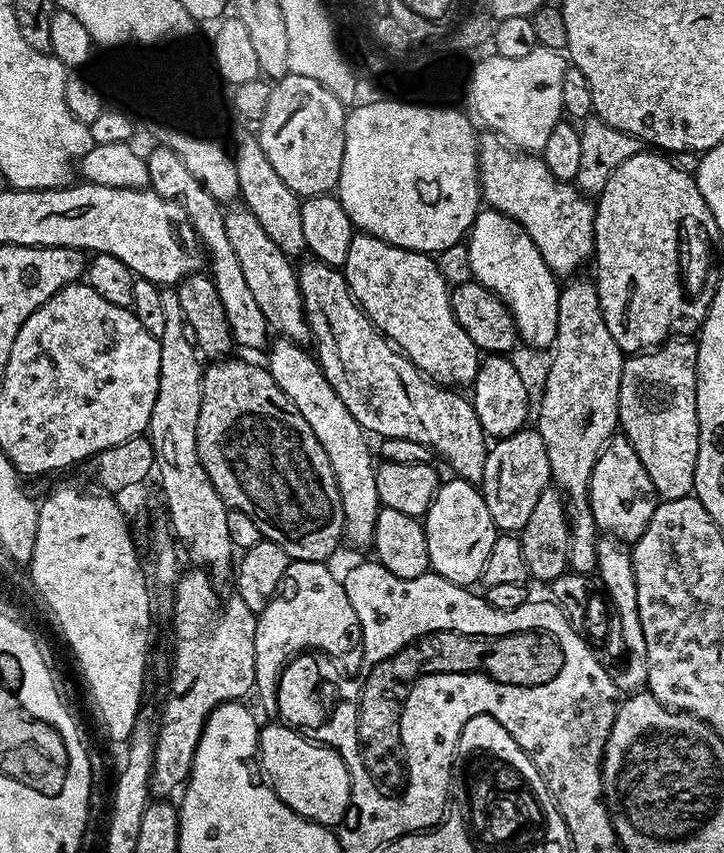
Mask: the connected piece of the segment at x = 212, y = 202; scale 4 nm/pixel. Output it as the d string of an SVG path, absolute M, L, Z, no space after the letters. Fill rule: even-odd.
M156 146L152 153L147 153L148 183L151 191L165 198L178 198L184 205L186 218L190 226L196 231L196 239L200 241L207 259L210 261L210 275L216 284L218 294L222 298L222 306L226 312L226 322L230 324L232 339L237 345L244 348L263 349L270 340L270 329L266 318L262 318L262 310L258 310L258 301L252 297L251 291L246 286L246 277L242 275L242 265L230 247L226 235L226 222L224 221L225 209L221 201L215 200L207 190L186 170L182 158L174 154L174 150L163 146Z

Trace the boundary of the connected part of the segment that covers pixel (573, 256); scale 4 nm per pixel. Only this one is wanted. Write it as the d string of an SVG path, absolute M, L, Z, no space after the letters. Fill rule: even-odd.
M495 134L481 135L478 140L480 158L480 195L489 209L504 212L524 228L524 231L538 246L546 266L557 277L568 278L577 271L579 264L589 263L596 246L596 206L575 183L554 178L539 155L513 150L501 137Z

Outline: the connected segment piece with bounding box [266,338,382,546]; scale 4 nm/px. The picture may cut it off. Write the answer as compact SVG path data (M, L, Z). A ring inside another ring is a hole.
M276 338L271 341L267 352L268 372L274 378L274 382L278 382L282 394L286 394L286 398L294 402L298 414L306 418L310 430L314 430L314 438L322 442L322 450L326 450L326 458L330 458L330 466L334 470L334 478L342 502L347 543L371 545L374 526L382 505L376 485L377 467L372 464L374 452L373 449L372 452L368 449L369 437L364 427L356 421L354 414L350 414L350 410L346 410L342 398L334 394L334 386L326 382L324 371L320 369L315 355L309 349L307 352L304 346L295 340Z

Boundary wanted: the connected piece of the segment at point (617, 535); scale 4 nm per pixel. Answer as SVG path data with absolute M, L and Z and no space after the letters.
M616 434L602 449L589 479L589 502L597 529L621 542L635 542L646 530L654 514L658 497L646 466L638 458L634 446L622 434Z

